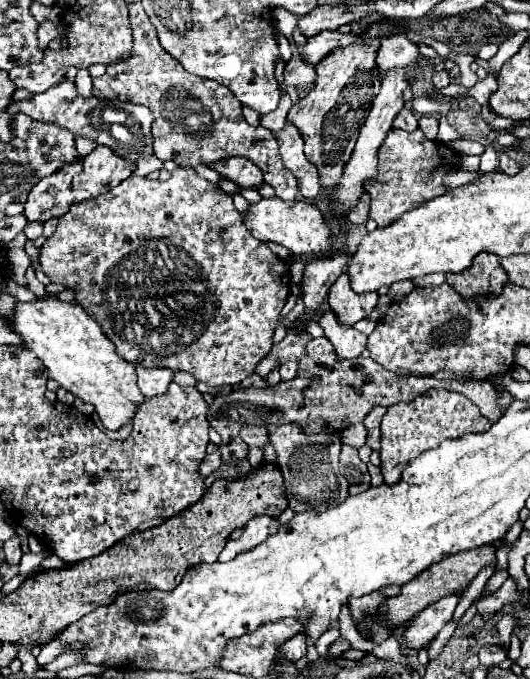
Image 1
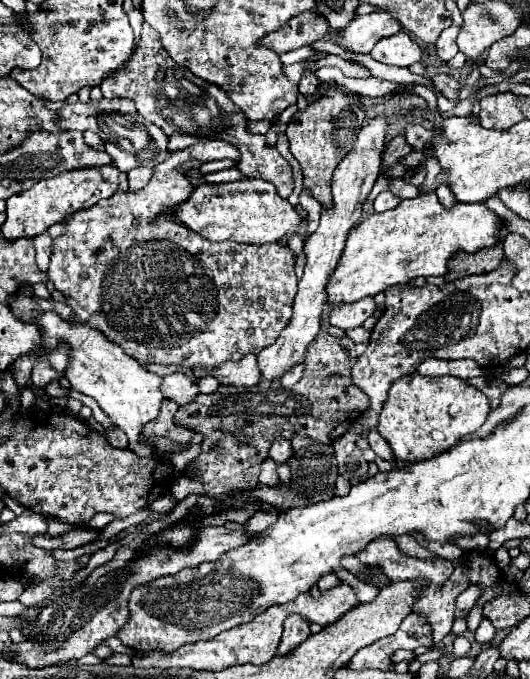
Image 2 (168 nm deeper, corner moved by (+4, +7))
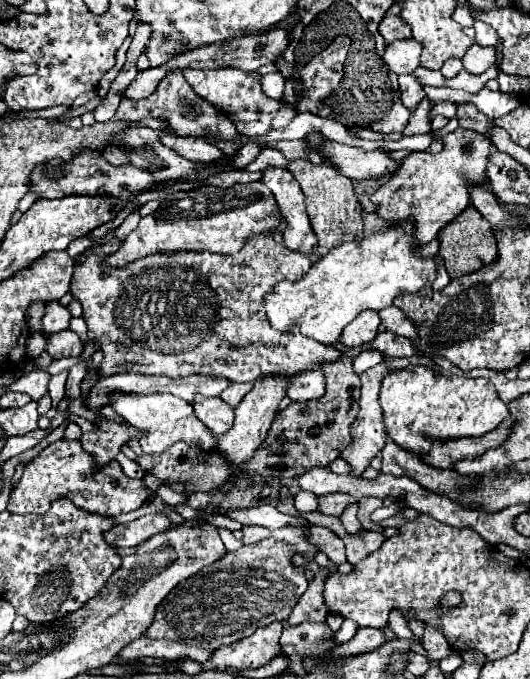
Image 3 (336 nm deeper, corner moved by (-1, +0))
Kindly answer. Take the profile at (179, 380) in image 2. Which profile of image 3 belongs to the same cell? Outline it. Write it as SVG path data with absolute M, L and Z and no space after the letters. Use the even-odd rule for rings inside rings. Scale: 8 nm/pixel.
M196 395L194 411L200 417L200 421L210 427L214 435L224 435L234 425L234 409L224 403L220 397L204 397Z

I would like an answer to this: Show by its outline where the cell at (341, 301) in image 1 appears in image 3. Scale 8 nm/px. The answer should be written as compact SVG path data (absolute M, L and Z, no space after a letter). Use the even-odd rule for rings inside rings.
M362 311L354 323L348 323L348 327L342 331L340 341L346 347L360 347L376 339L380 327L380 315L374 311Z

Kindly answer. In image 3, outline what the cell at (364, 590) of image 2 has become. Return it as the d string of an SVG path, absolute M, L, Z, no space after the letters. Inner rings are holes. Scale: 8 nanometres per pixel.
M393 609L390 613L387 625L400 638L413 638L421 642L421 638L415 636L407 626L403 613L398 609Z

